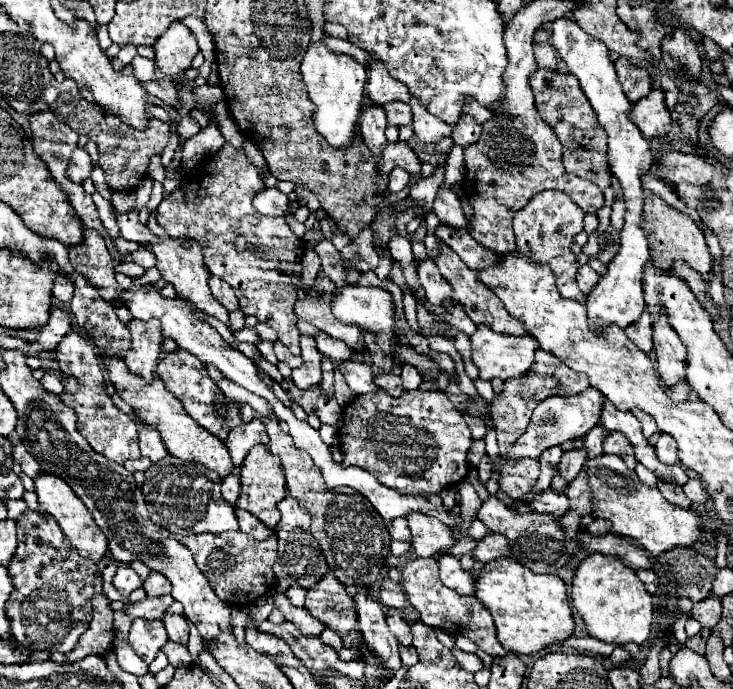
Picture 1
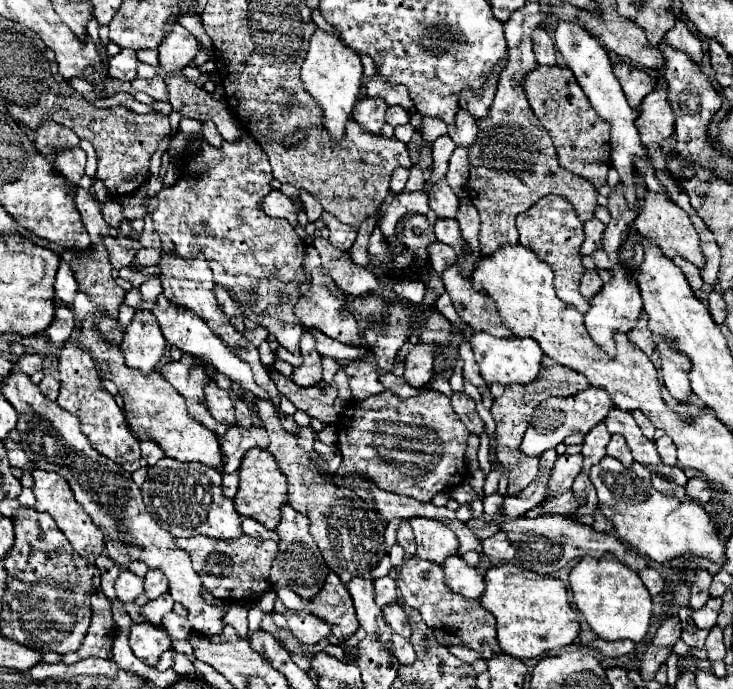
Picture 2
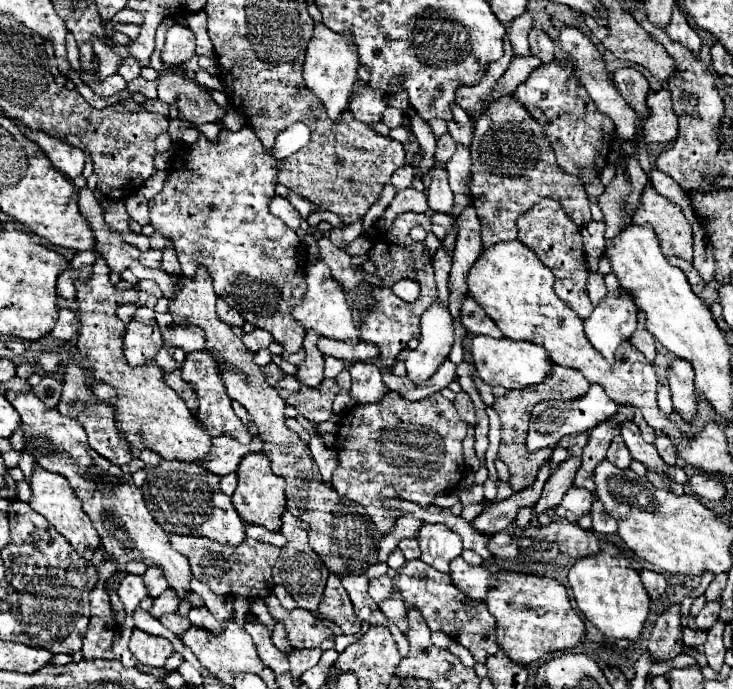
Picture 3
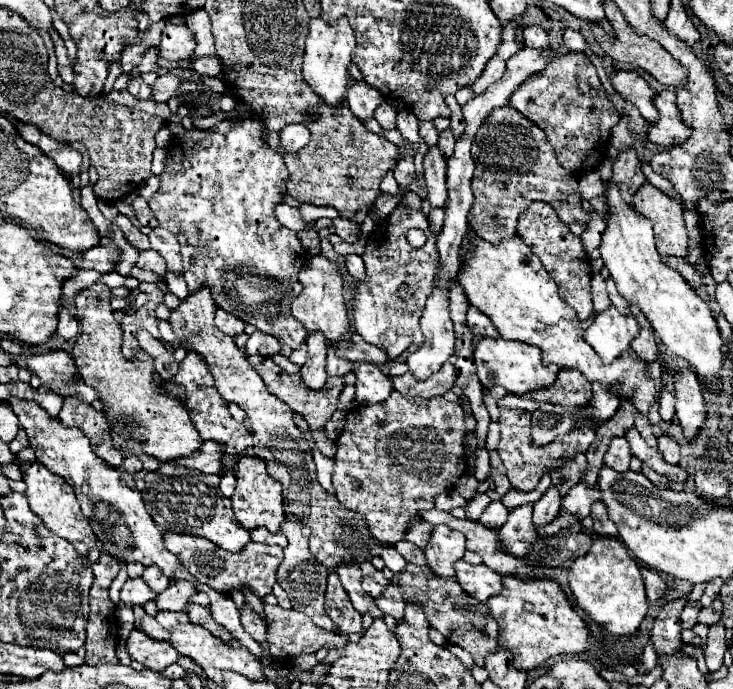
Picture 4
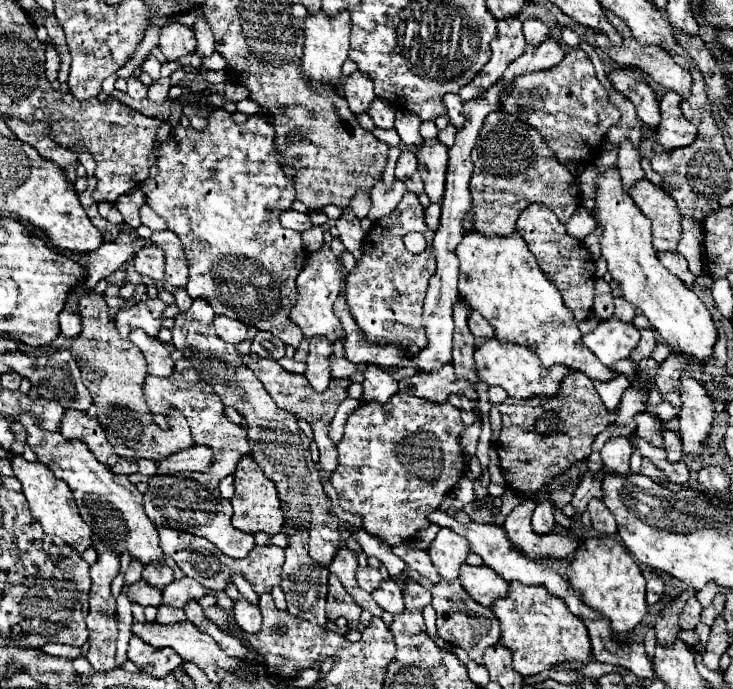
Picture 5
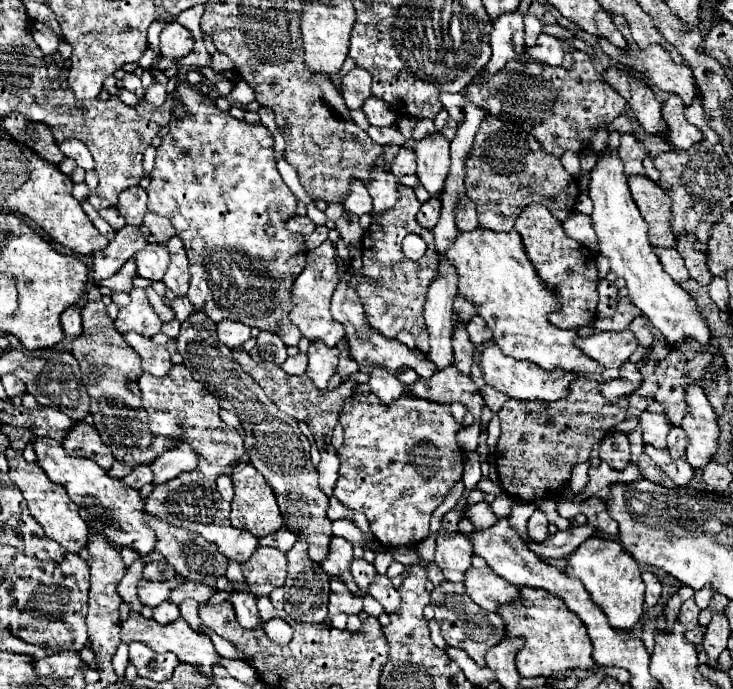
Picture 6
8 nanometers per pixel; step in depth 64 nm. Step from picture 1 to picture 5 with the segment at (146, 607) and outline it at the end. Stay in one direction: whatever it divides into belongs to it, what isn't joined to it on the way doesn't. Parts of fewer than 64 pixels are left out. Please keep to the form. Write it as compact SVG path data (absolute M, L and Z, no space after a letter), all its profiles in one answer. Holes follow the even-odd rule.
M182 578L182 580L174 580L172 584L168 584L162 590L162 604L168 604L174 608L184 608L184 604L188 604L188 600L198 600L206 594L208 594L208 590L202 584L198 584L192 578Z

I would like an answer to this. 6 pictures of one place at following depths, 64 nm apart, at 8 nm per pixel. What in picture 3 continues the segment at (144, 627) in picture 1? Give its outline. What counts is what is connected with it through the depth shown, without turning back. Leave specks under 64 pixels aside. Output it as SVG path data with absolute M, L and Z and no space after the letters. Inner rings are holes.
M134 628L132 638L130 638L130 652L138 658L138 662L160 668L160 666L164 666L166 658L174 652L174 648L166 638L148 634L140 628Z

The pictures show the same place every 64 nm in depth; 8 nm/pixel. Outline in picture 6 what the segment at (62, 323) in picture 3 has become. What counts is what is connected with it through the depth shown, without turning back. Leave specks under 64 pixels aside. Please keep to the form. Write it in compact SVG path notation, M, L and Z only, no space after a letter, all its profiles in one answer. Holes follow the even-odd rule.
M72 308L62 312L62 328L64 328L64 336L70 336L70 338L80 336L82 320L80 320L80 316Z

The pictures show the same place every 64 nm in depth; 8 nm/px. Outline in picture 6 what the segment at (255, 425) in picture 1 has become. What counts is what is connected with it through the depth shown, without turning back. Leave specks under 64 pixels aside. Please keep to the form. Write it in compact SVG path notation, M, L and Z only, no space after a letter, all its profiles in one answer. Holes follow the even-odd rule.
M178 444L178 446L166 450L150 464L152 472L154 472L154 484L168 482L168 480L176 478L178 474L196 468L198 460L200 460L200 456L196 456L196 452L192 452L192 448L188 448L188 444Z

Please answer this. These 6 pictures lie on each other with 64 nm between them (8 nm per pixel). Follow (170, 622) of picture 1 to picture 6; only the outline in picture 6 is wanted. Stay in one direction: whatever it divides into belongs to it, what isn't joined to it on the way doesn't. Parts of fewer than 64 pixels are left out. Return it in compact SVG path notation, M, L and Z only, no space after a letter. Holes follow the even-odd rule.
M164 602L164 604L154 608L154 620L158 624L170 624L176 618L180 618L180 608L172 602Z

